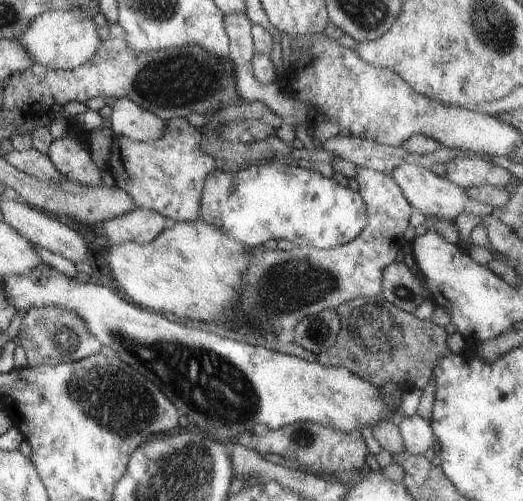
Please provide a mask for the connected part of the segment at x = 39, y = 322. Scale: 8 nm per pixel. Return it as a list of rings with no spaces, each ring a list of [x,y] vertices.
[[[32,307],[24,313],[16,339],[24,343],[26,363],[32,365],[56,365],[56,363],[74,363],[98,353],[100,343],[88,333],[88,325],[72,311],[60,311],[54,307]]]

